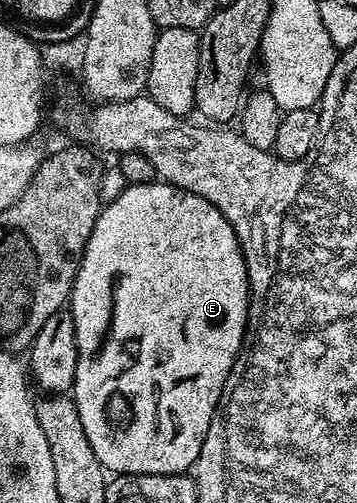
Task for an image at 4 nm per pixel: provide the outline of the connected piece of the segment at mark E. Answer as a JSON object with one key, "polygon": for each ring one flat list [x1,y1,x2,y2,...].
{"polygon":[[155,181,131,183,114,201,103,206,88,237,88,245,78,260,78,272,70,291,68,310,76,325,78,346,72,398,80,413,80,425,84,425,84,433,88,433,88,445,92,445,92,453,96,453,107,472,119,475,180,475,193,468,200,457,204,437,208,437,208,425,212,425,212,417,218,408,232,365,242,352,249,308,250,282,242,247,238,244,232,225,222,216,220,209,216,209,216,205,191,191]]}

